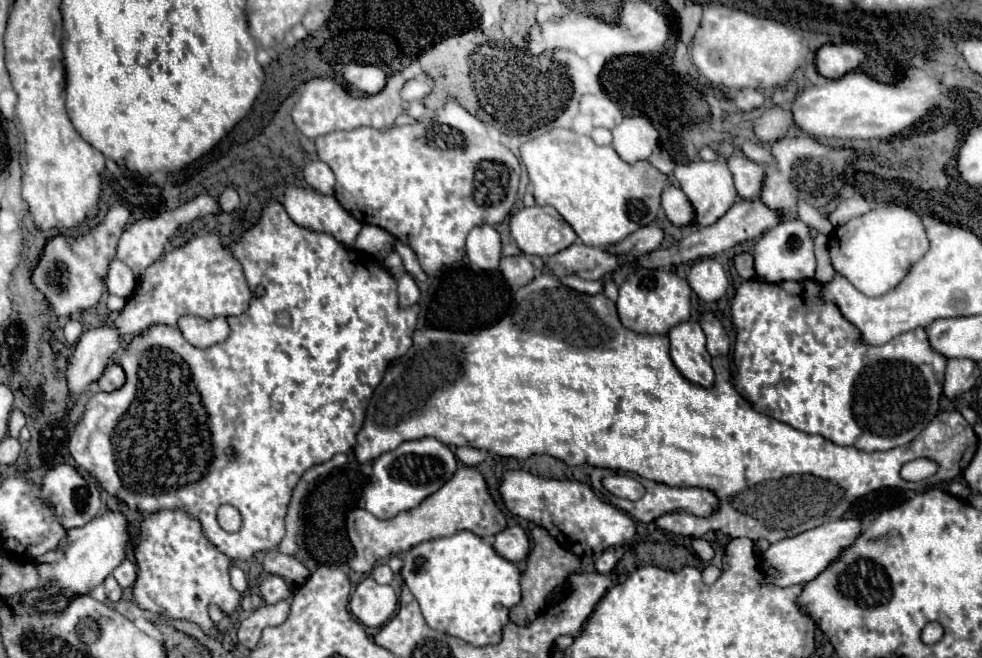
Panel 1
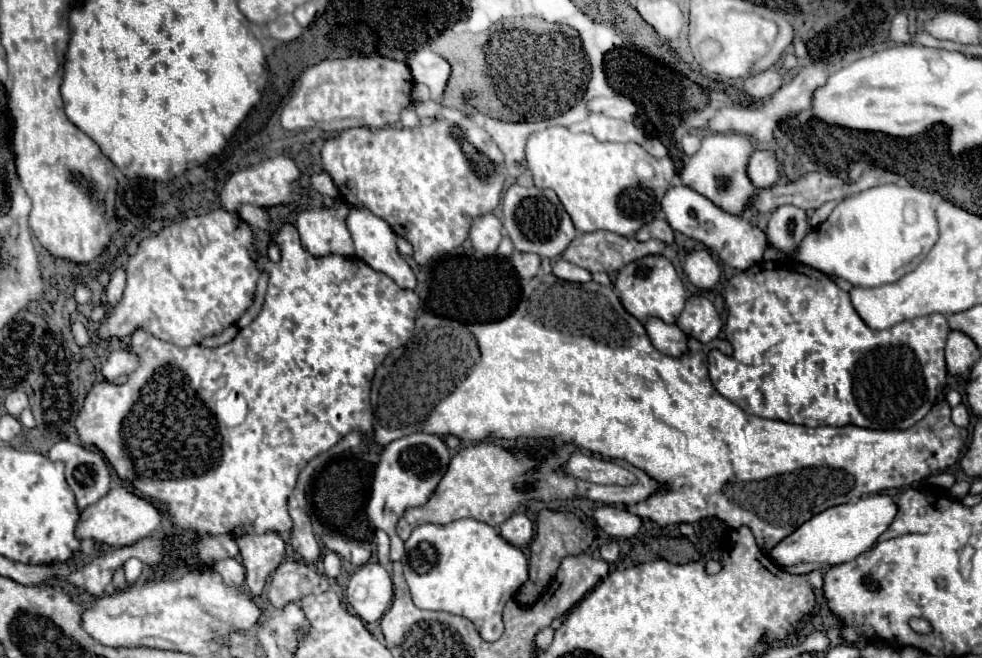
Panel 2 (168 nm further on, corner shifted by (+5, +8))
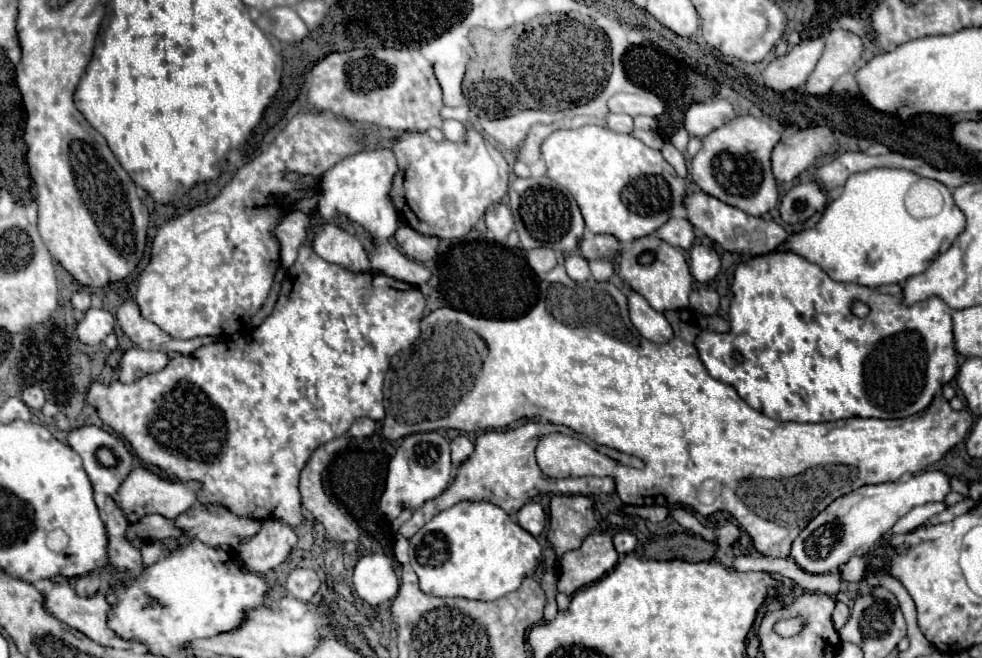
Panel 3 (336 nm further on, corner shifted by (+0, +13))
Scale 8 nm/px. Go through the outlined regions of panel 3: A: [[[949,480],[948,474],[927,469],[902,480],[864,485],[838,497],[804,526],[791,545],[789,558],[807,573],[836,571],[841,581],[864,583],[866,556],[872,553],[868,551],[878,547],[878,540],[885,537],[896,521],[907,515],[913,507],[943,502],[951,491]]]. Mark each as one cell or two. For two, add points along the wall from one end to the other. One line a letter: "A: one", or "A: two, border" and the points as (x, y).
A: two, border (865, 556), (851, 556), (836, 570)

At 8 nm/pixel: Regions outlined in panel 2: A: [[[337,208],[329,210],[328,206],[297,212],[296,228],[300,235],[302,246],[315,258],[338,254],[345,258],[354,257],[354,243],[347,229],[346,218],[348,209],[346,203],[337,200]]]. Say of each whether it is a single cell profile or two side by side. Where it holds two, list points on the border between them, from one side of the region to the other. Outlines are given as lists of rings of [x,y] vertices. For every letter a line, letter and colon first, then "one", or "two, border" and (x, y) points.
A: one

